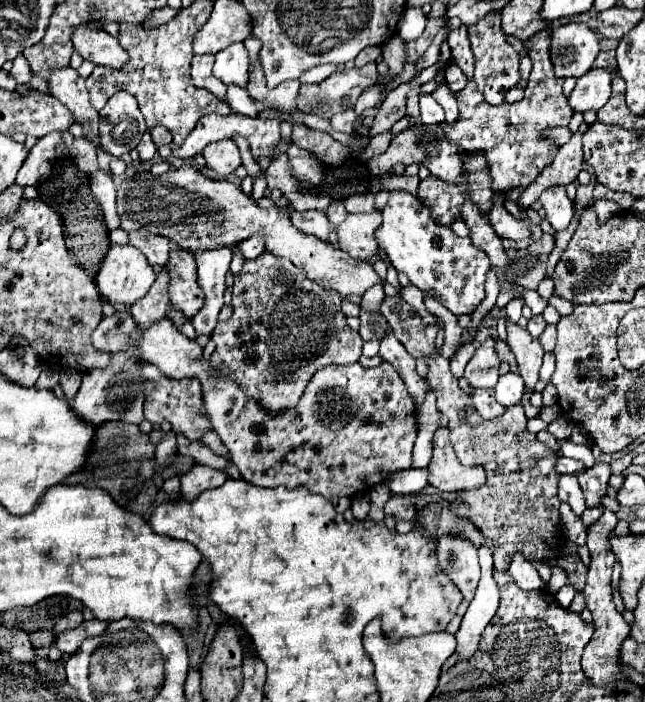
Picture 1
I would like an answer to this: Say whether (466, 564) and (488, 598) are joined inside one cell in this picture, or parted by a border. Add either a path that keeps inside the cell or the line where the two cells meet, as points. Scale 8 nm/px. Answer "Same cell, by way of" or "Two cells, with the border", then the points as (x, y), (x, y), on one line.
Two cells, with the border (469, 601), (471, 601), (474, 598), (474, 593), (480, 580), (480, 562), (478, 559), (478, 549)

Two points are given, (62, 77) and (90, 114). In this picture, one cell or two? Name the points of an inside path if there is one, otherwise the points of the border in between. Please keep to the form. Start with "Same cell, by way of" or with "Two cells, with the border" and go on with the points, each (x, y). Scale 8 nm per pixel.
Same cell, by way of (72, 98)

